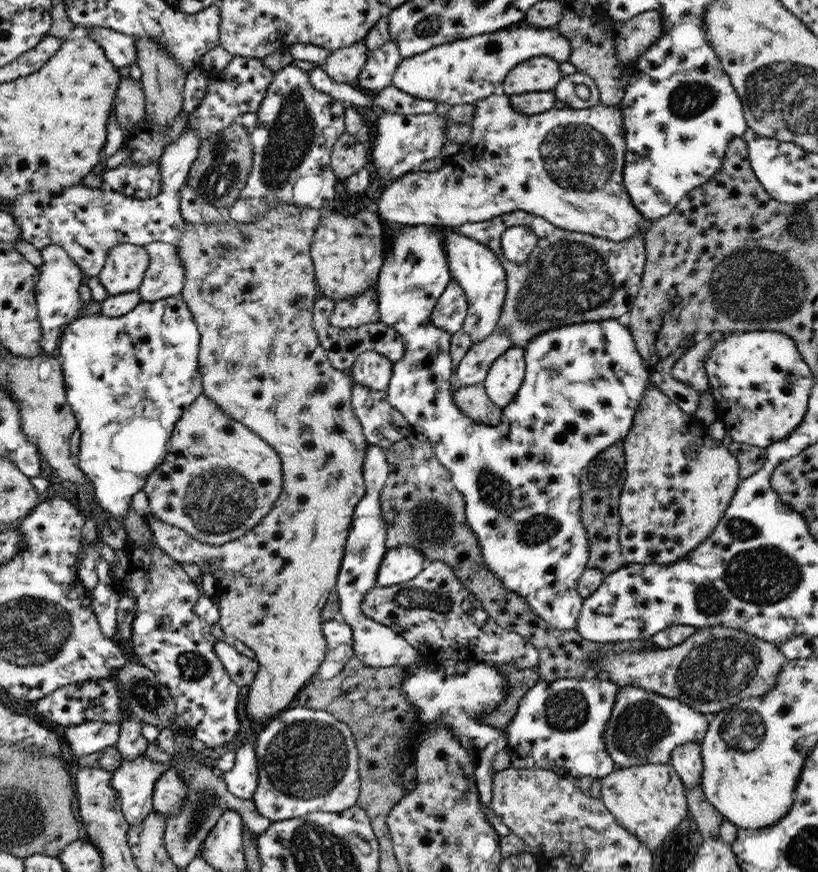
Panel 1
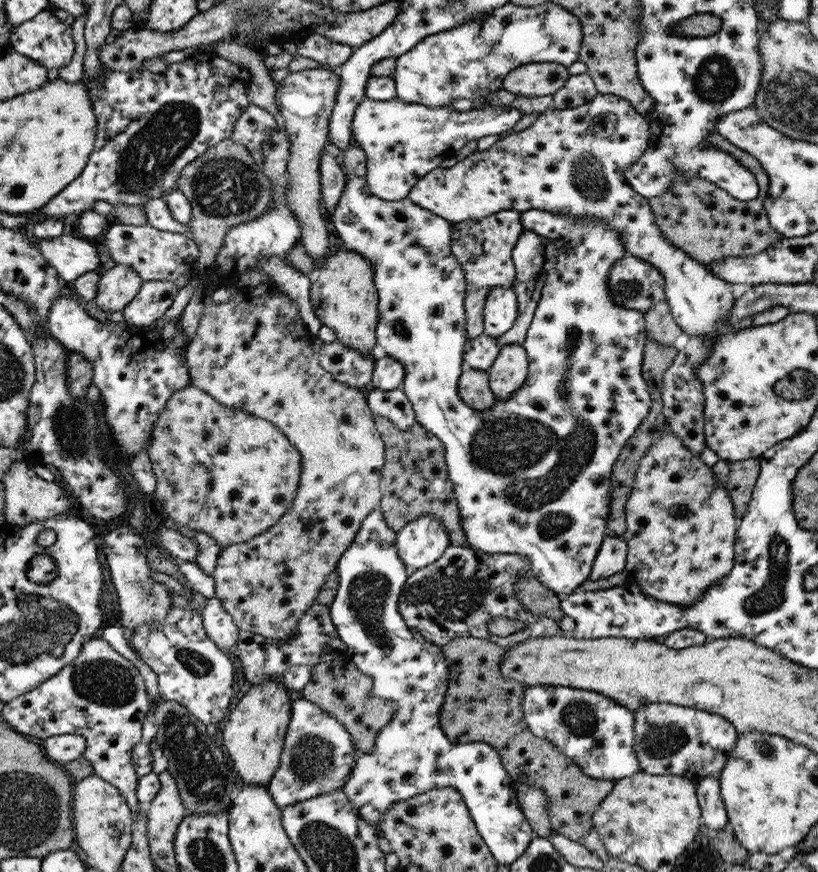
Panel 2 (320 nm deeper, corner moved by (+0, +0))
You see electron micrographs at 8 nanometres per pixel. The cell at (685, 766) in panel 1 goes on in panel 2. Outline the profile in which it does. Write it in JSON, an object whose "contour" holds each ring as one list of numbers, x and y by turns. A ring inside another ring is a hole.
{"contour":[[704,776,695,782,697,799,701,808,702,824,711,832,722,831,728,826,727,810,720,792,719,779]]}

